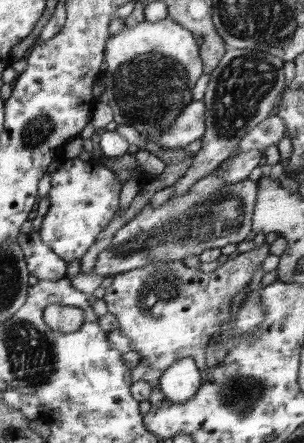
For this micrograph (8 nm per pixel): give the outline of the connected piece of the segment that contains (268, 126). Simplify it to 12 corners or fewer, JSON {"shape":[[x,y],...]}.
{"shape":[[272,115],[249,131],[236,148],[265,150],[277,145],[284,120]]}

